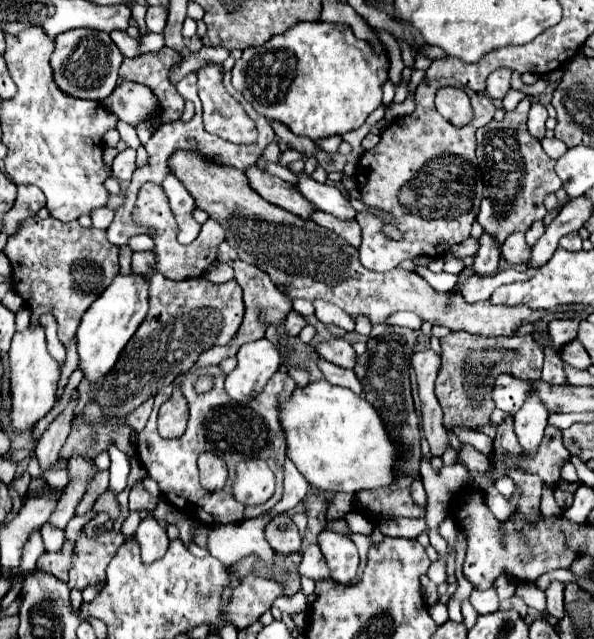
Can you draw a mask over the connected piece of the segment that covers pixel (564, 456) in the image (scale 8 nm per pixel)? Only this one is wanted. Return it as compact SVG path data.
M548 425L534 457L526 457L526 453L520 453L518 457L504 457L504 461L506 465L518 465L522 471L542 477L542 483L554 489L560 481L562 465L570 461L570 451L566 451L566 447L562 445L562 431L554 425Z

